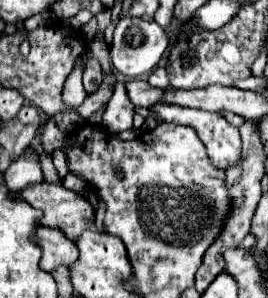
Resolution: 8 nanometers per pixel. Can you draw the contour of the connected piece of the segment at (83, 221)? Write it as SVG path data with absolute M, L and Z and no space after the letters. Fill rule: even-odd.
M42 182L40 186L20 190L16 196L44 212L40 218L42 226L60 228L74 242L82 236L84 230L88 230L88 226L94 224L92 204L82 194L64 186Z

